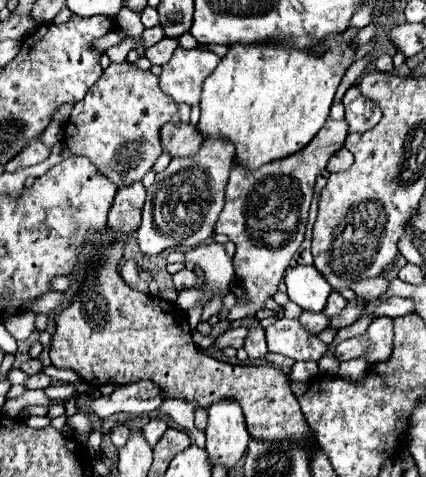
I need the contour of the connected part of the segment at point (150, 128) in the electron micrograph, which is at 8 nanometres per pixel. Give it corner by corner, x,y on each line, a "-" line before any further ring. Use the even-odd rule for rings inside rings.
128,61
110,63
96,85
88,89
86,97
74,105
64,129
64,143
72,155
88,157
100,173
118,187
124,187
132,181
140,181
150,171
162,153
160,129
170,121
180,121
178,109
172,97
160,91
158,77
150,71
140,71

